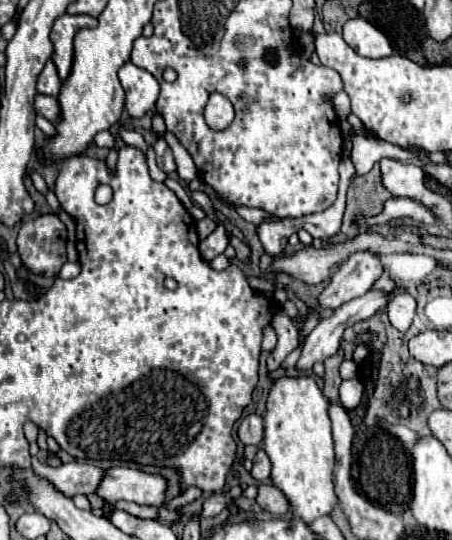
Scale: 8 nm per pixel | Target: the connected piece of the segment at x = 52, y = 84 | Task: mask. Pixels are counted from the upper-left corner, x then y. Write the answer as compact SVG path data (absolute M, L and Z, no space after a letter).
M49 59L37 79L37 93L43 93L43 95L51 95L51 97L57 97L59 95L59 87L61 87L61 79L59 79L59 73L57 73L57 67L53 65L53 61Z

